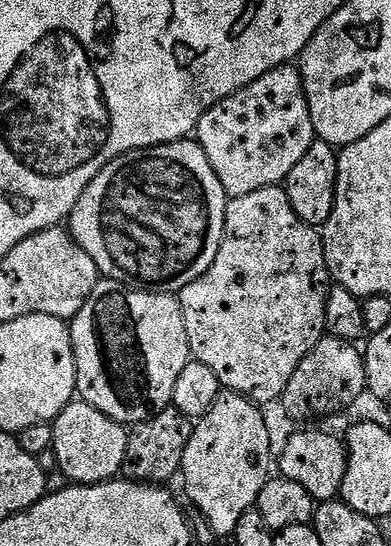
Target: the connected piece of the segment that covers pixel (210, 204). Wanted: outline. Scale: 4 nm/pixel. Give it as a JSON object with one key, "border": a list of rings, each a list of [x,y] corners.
{"border":[[[183,139],[147,149],[133,149],[130,153],[121,153],[120,156],[112,158],[96,175],[96,179],[92,179],[92,183],[86,187],[84,195],[80,195],[76,207],[70,212],[68,229],[78,246],[84,251],[88,251],[92,263],[96,263],[99,274],[103,278],[118,281],[121,285],[141,287],[147,291],[180,291],[188,283],[200,279],[200,275],[204,275],[208,271],[208,267],[212,267],[212,263],[216,259],[216,251],[220,251],[220,243],[224,235],[227,200],[226,191],[221,186],[216,171],[212,169],[208,155],[202,150],[197,140]]]}

